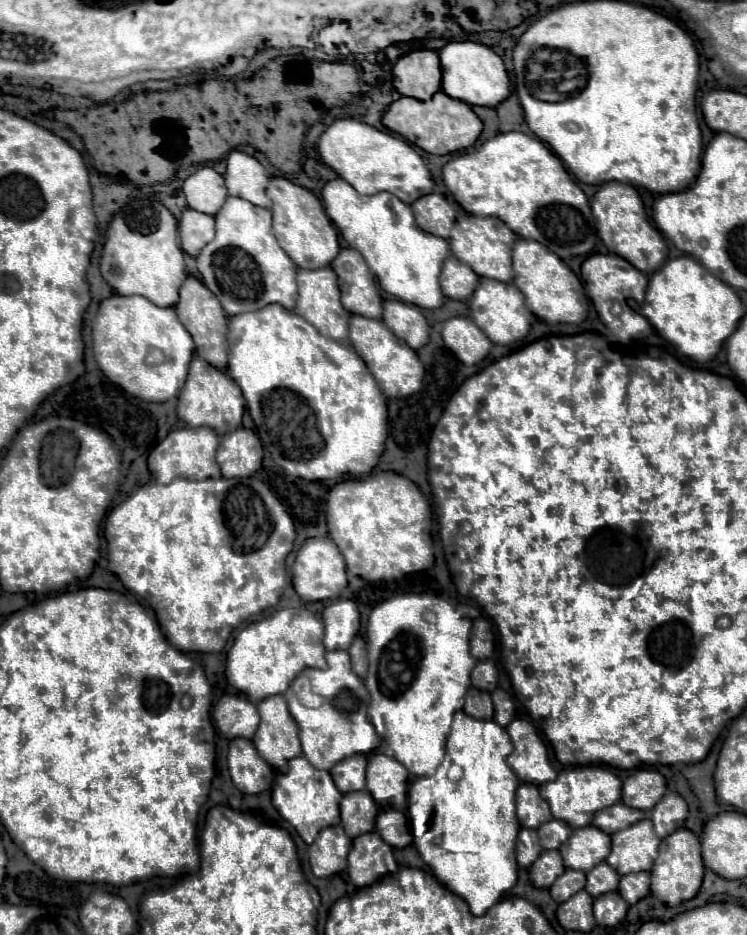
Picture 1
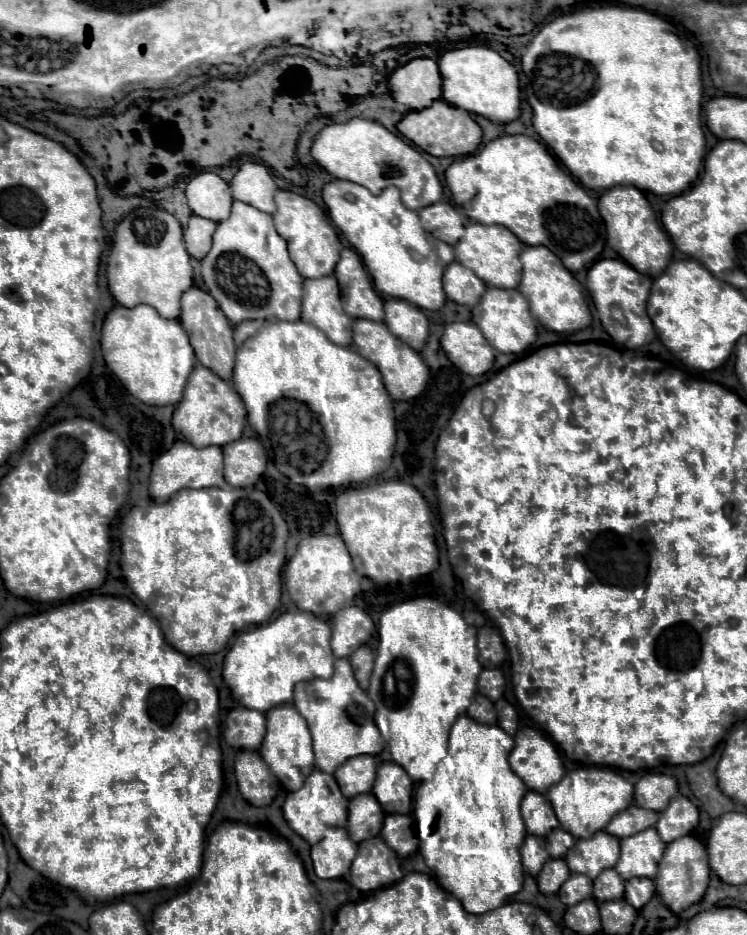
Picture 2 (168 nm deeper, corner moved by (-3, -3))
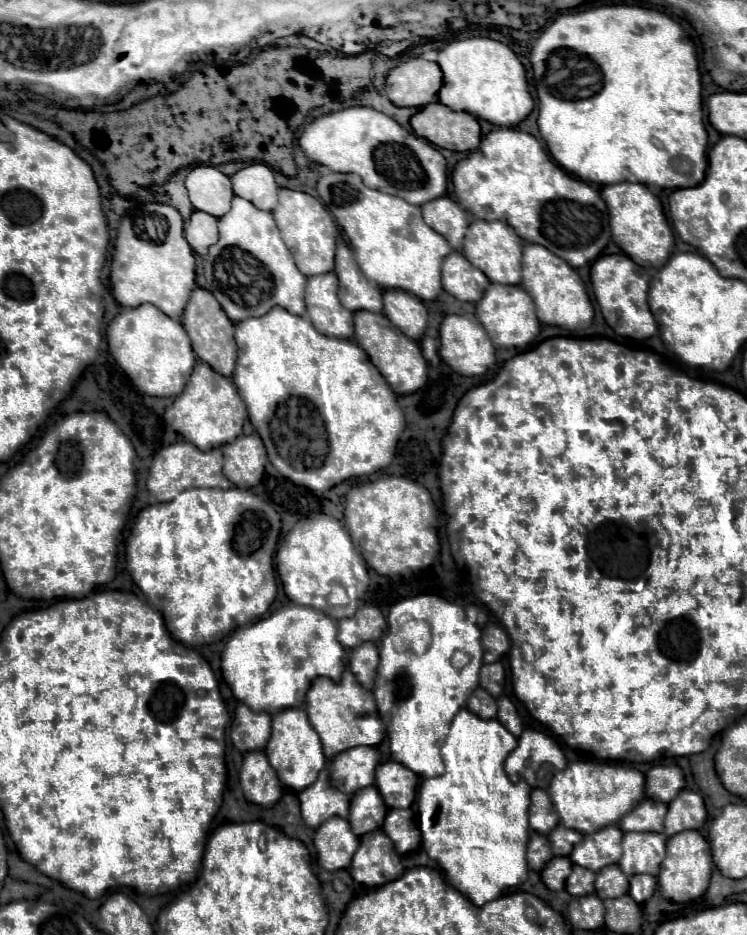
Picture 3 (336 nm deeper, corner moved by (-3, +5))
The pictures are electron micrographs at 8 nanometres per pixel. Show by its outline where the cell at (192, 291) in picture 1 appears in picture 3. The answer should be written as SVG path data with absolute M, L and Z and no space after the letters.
M196 287L192 291L192 297L184 309L184 317L182 317L182 325L192 341L192 349L198 355L200 361L208 363L216 373L224 375L224 377L232 377L234 373L234 365L236 365L236 343L234 343L234 323L226 317L226 313L222 311L220 303L216 303L214 295L206 289Z

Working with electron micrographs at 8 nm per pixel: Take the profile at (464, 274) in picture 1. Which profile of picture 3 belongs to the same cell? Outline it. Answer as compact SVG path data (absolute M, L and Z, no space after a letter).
M452 251L442 261L442 287L460 301L480 301L488 287L488 277L476 269L462 253Z

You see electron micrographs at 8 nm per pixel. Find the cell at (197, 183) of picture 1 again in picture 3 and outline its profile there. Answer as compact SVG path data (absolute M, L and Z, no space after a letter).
M198 165L186 177L186 189L194 209L204 211L212 217L222 217L230 211L234 197L230 177L220 173L216 167Z

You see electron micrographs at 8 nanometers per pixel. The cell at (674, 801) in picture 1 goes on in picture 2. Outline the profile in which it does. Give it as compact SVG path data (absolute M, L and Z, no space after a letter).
M678 795L660 813L656 831L660 833L664 843L670 843L682 835L688 835L696 825L698 825L698 807L684 795Z

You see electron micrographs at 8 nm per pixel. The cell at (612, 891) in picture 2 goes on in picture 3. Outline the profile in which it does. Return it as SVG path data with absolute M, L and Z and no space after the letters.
M608 865L596 875L596 895L600 899L620 897L628 893L628 877L620 871L618 865Z

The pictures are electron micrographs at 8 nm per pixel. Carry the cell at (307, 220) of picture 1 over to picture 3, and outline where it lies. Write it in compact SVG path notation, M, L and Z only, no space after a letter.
M280 189L278 191L278 207L272 211L276 225L280 229L280 235L286 243L286 247L292 251L296 259L296 267L306 275L322 275L334 269L334 249L336 249L336 235L338 227L332 219L332 215L326 211L326 207L314 199L312 195Z

